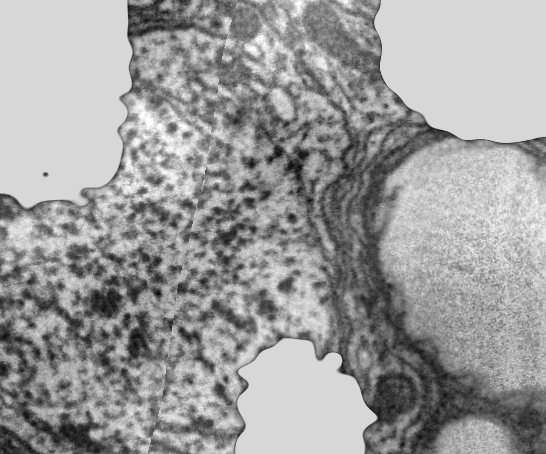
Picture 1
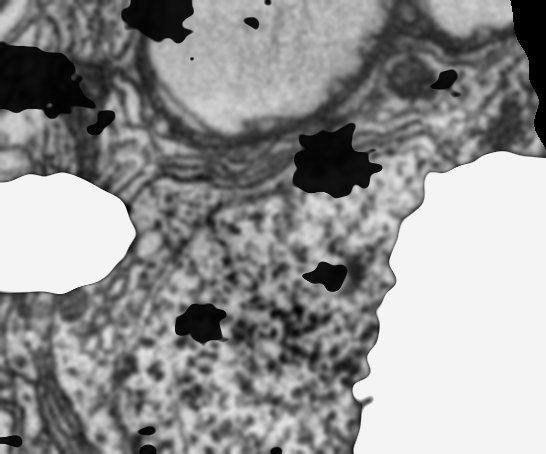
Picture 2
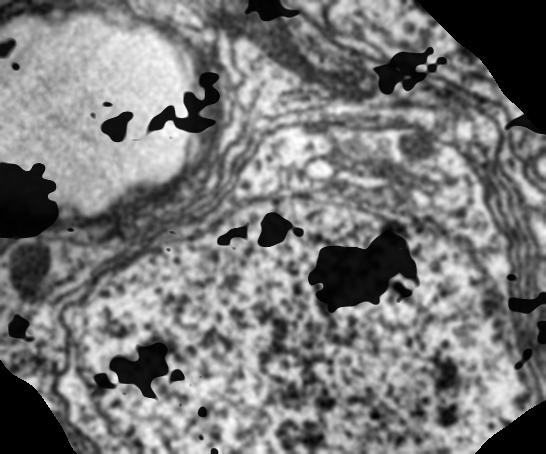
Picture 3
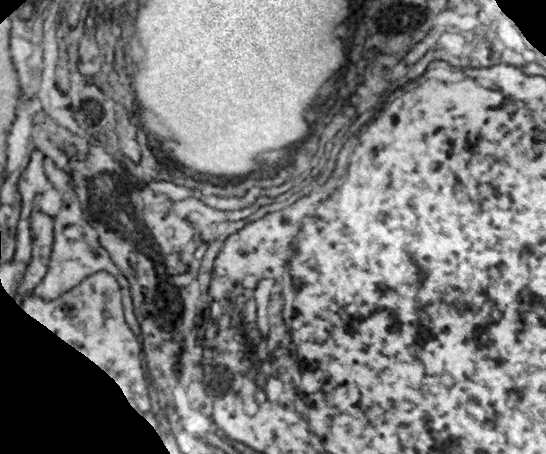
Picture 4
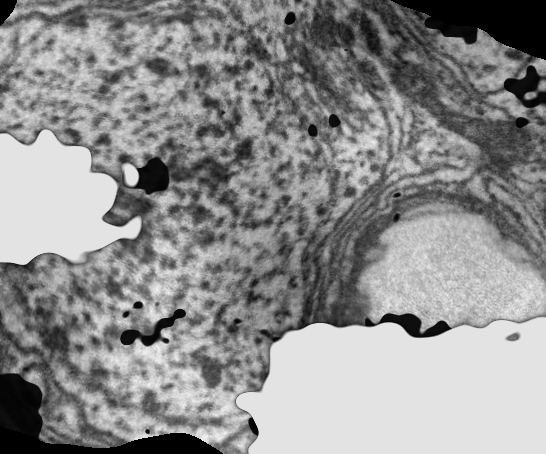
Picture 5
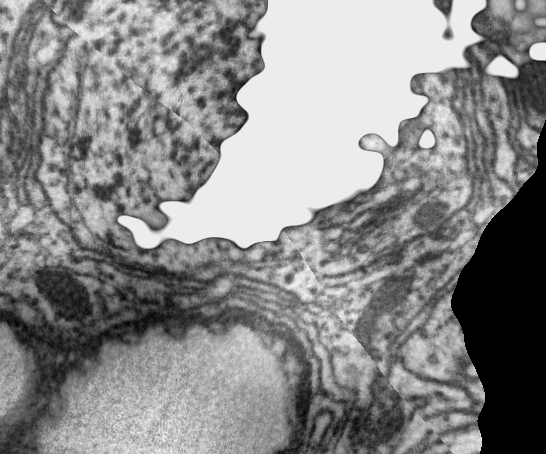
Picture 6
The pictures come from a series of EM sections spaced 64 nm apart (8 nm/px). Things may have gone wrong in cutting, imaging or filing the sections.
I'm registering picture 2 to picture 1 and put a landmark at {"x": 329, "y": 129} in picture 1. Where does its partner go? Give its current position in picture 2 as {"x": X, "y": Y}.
{"x": 161, "y": 193}

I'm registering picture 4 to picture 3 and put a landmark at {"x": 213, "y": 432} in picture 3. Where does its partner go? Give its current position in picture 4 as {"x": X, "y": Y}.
{"x": 533, "y": 223}

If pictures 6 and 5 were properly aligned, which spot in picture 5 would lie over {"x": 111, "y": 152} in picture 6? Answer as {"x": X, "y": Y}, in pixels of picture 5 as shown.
{"x": 172, "y": 366}

